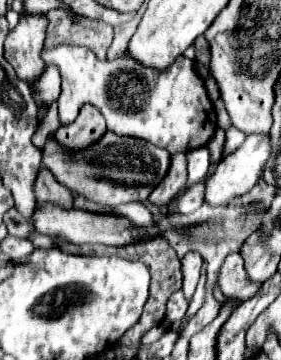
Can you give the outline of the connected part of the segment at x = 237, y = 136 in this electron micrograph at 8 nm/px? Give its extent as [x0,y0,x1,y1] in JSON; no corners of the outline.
[223,127,247,157]

